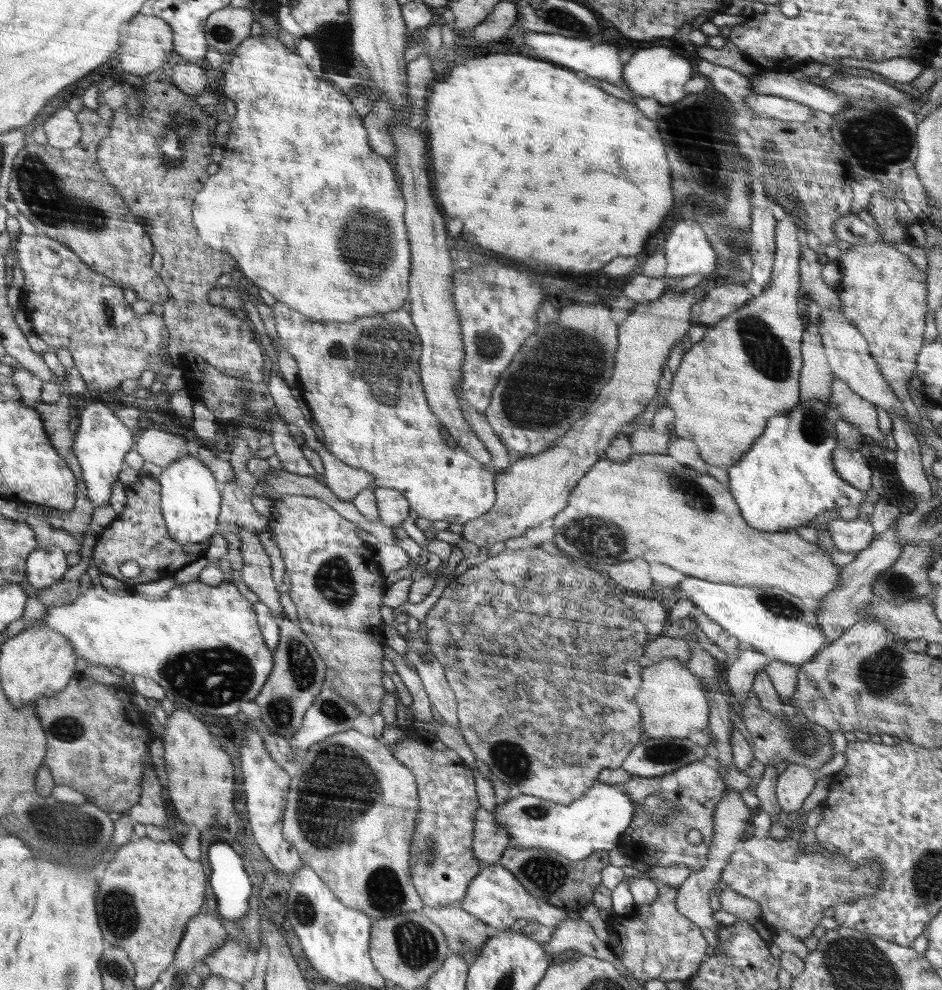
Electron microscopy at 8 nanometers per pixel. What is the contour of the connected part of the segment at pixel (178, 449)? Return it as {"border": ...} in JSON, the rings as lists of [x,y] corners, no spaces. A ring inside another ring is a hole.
{"border":[[[146,426],[140,440],[136,442],[135,450],[144,461],[166,468],[171,462],[189,454],[186,444],[178,435]]]}

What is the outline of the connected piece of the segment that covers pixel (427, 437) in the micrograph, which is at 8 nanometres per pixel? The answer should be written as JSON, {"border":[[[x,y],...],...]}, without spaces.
{"border":[[[280,301],[271,308],[283,354],[292,356],[297,362],[297,387],[322,430],[328,453],[352,468],[372,474],[370,490],[399,490],[411,501],[412,510],[428,522],[446,520],[449,524],[465,526],[495,506],[494,498],[498,496],[494,496],[492,472],[488,472],[480,461],[472,459],[464,449],[450,448],[442,440],[439,417],[431,411],[423,388],[422,341],[409,309],[400,308],[353,321],[315,321]]]}

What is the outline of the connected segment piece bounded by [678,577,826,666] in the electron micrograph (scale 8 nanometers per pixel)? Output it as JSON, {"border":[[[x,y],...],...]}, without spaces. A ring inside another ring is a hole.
{"border":[[[686,577],[678,584],[680,598],[689,598],[710,620],[718,623],[723,630],[737,637],[740,642],[752,646],[771,661],[780,661],[801,666],[816,656],[826,646],[826,637],[821,633],[816,622],[817,607],[813,610],[802,603],[800,597],[794,596],[778,587],[761,587],[754,585],[737,585],[724,581],[708,581],[696,577]]]}

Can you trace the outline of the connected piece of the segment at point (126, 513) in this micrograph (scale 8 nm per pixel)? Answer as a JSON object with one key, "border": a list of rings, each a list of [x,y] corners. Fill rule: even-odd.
{"border":[[[148,474],[139,475],[138,480],[123,486],[127,496],[125,509],[99,534],[91,556],[92,562],[94,561],[102,573],[121,580],[130,589],[140,584],[173,578],[177,570],[204,556],[210,544],[210,538],[186,545],[172,540],[161,508],[159,481]],[[126,560],[138,562],[138,576],[127,578],[120,573],[118,568]]]}

